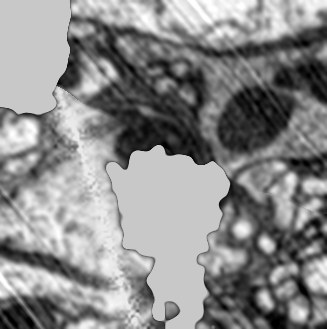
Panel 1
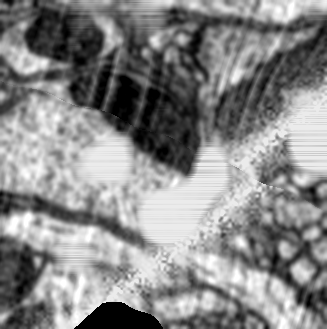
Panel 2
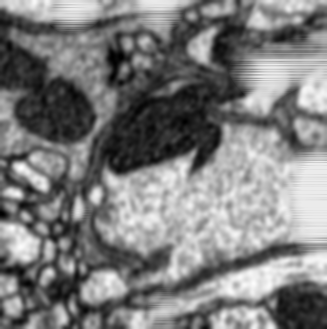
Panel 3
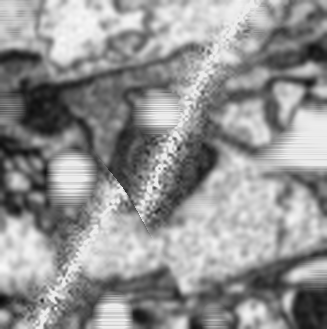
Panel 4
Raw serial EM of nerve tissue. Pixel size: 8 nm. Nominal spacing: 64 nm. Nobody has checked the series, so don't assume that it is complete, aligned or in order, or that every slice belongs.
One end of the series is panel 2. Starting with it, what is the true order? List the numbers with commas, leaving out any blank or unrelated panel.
2, 3, 1, 4

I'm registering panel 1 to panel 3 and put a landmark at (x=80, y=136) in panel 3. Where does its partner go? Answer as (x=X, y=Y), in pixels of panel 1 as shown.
(x=229, y=149)

